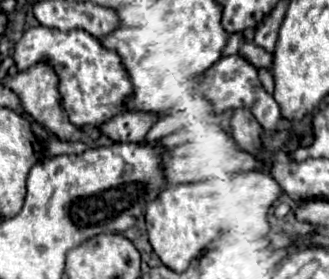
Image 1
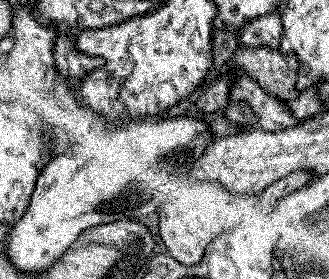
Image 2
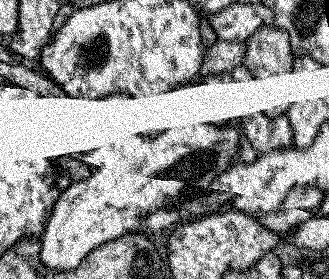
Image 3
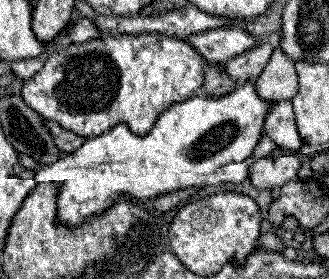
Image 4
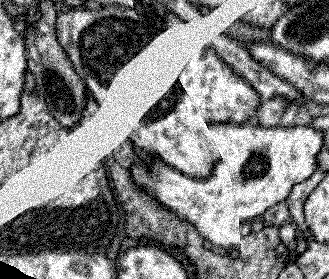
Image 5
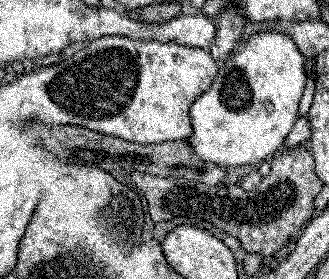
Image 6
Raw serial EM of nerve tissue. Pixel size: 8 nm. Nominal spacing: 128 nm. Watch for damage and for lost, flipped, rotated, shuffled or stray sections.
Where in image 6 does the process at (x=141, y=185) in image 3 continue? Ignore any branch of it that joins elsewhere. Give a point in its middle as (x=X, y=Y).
(x=254, y=104)

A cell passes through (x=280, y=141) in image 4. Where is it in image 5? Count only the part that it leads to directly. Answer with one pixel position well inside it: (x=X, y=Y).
(x=319, y=260)

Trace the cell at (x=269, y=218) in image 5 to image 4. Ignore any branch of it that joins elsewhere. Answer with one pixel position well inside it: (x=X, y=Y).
(x=266, y=149)

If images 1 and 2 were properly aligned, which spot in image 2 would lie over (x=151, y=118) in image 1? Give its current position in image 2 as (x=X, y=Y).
(x=137, y=107)

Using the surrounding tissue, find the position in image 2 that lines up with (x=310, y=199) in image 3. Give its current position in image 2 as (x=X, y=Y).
(x=319, y=175)

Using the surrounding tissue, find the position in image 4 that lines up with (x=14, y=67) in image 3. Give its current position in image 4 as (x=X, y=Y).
(x=16, y=95)

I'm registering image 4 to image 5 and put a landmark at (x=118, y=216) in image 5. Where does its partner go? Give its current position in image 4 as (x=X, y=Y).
(x=156, y=211)

